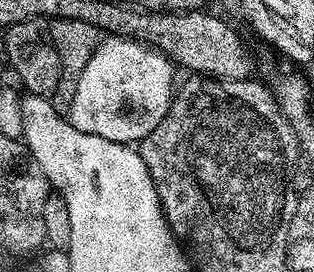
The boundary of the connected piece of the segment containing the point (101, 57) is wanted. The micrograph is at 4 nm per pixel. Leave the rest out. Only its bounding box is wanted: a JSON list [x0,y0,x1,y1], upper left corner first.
[69,36,177,143]

